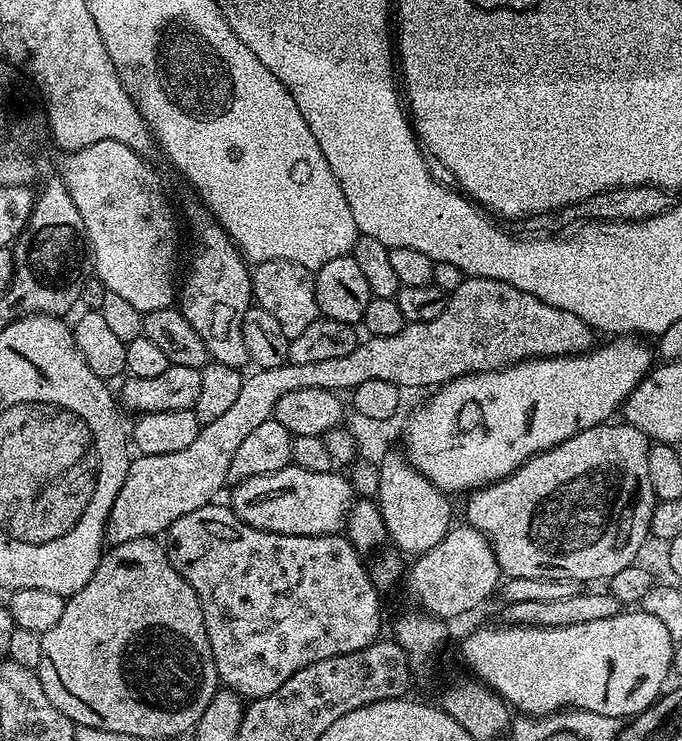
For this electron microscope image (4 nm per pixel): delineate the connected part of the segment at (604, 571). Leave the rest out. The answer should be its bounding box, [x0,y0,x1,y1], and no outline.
[467,422,658,582]

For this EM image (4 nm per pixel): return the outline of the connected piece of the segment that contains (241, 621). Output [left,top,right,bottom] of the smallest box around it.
[166,502,380,700]

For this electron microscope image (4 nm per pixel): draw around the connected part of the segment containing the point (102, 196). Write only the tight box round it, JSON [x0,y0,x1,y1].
[62,140,178,314]

